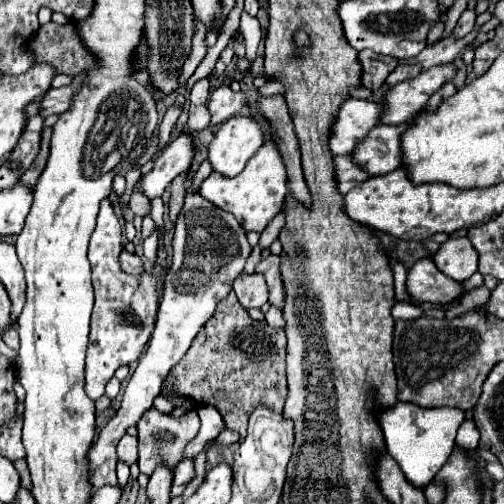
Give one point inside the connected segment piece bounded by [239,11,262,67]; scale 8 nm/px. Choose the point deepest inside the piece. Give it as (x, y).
(250, 28)

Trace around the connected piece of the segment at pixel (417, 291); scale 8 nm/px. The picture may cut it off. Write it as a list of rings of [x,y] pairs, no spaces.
[[[430,258],[418,260],[408,270],[406,284],[412,298],[420,302],[430,302],[430,304],[450,304],[454,300],[460,300],[466,294],[462,284],[442,274]]]

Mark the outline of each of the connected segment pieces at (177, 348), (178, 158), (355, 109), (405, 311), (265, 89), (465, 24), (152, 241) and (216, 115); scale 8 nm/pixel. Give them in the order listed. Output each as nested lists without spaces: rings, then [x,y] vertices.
[[[194,170],[188,172],[186,178],[186,202],[178,216],[174,228],[174,254],[172,266],[164,278],[164,296],[156,318],[156,328],[152,332],[152,340],[148,350],[138,360],[138,368],[134,370],[120,410],[112,416],[112,420],[100,430],[96,442],[90,448],[88,468],[90,468],[90,484],[92,488],[102,488],[106,484],[118,484],[116,480],[116,444],[126,434],[128,426],[138,424],[142,414],[152,408],[154,398],[160,394],[162,382],[168,376],[170,368],[186,354],[192,340],[200,332],[200,328],[212,318],[218,302],[228,296],[232,290],[232,282],[242,274],[242,268],[252,252],[252,246],[246,240],[246,232],[240,228],[232,214],[216,208],[206,202],[200,194],[192,194],[192,176]]]
[[[180,134],[170,146],[166,146],[154,160],[154,168],[140,178],[138,190],[148,198],[154,200],[162,196],[166,186],[186,168],[190,168],[196,154],[196,146],[190,136]]]
[[[348,98],[338,108],[338,118],[332,124],[330,134],[330,150],[334,156],[350,154],[354,146],[366,138],[366,134],[378,126],[382,114],[382,106],[368,102],[368,100],[356,100]]]
[[[396,302],[394,310],[392,310],[392,318],[394,320],[414,320],[422,316],[422,308],[412,306],[412,304],[404,304],[404,302]]]
[[[271,81],[263,85],[262,87],[257,89],[257,93],[259,95],[276,95],[276,94],[284,94],[285,89],[283,85],[278,81]]]
[[[464,10],[456,28],[454,28],[454,36],[458,36],[458,38],[466,36],[468,32],[472,32],[474,26],[476,26],[476,12],[474,10]]]
[[[154,228],[154,232],[144,240],[143,248],[144,254],[147,259],[151,262],[155,262],[155,258],[157,256],[157,248],[158,248],[158,228]]]
[[[220,86],[210,94],[207,108],[210,112],[210,125],[216,125],[232,118],[244,106],[244,92],[232,92],[230,86]]]

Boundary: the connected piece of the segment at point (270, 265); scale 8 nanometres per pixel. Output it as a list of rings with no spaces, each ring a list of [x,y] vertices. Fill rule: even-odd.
[[[268,254],[256,264],[256,272],[264,274],[264,280],[270,290],[270,304],[282,310],[284,300],[284,288],[282,288],[282,276],[280,276],[280,256]]]

